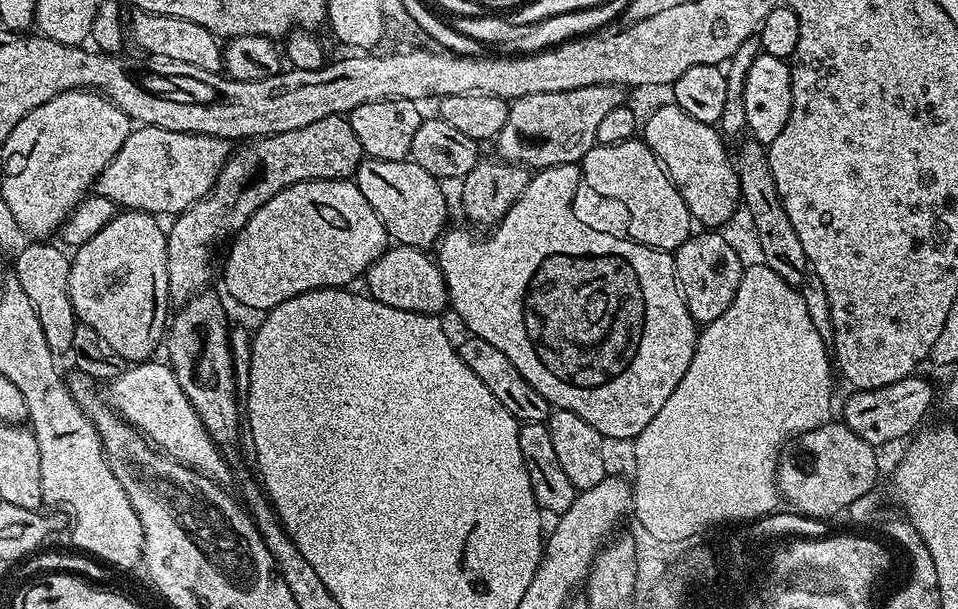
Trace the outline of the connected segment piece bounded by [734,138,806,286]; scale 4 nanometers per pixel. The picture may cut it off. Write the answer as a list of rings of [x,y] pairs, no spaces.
[[[744,139],[739,141],[740,149],[737,152],[735,149],[734,167],[740,183],[743,211],[748,211],[748,216],[752,219],[752,228],[756,231],[756,244],[764,255],[761,256],[762,263],[770,266],[786,283],[793,286],[803,285],[806,280],[803,272],[806,261],[802,242],[798,238],[798,230],[794,230],[794,222],[790,222],[790,214],[786,214],[786,206],[782,206],[778,186],[774,184],[774,174],[770,174],[768,149],[757,140]]]

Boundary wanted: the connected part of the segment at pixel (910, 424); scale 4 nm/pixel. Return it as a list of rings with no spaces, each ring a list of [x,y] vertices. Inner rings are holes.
[[[910,375],[890,386],[853,391],[851,393],[853,396],[844,404],[843,424],[854,430],[858,438],[873,446],[892,444],[895,440],[903,441],[911,437],[921,427],[924,414],[928,410],[928,388],[919,376]]]

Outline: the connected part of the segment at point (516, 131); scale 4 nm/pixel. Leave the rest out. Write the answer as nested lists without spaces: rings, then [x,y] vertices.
[[[610,84],[582,86],[582,90],[562,90],[558,94],[526,94],[511,101],[506,126],[495,138],[499,159],[529,170],[553,168],[559,164],[579,165],[596,144],[598,126],[614,106],[625,103],[625,93]]]

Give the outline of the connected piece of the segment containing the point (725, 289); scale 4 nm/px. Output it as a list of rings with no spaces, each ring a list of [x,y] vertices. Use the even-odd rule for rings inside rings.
[[[719,231],[698,232],[689,235],[688,240],[675,249],[674,255],[676,281],[680,284],[680,292],[697,325],[703,326],[714,322],[714,318],[718,318],[726,310],[726,306],[730,306],[746,264],[745,261],[740,261],[740,256],[732,249],[731,242],[726,237],[719,236]]]

